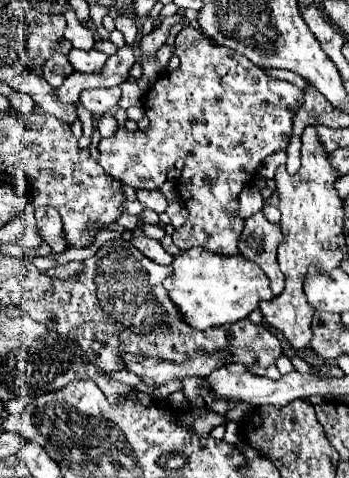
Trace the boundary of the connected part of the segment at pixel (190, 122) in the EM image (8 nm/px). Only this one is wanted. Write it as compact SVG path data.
M184 26L175 39L175 53L181 58L181 66L159 78L153 90L145 94L143 108L149 116L147 130L137 130L131 134L131 144L103 144L101 138L97 150L99 164L105 168L105 172L133 188L153 188L163 184L167 170L173 168L177 158L183 158L185 166L181 178L177 180L177 190L183 206L189 210L189 218L185 226L173 232L175 246L179 250L201 246L215 254L235 256L239 254L237 242L243 226L243 220L237 214L237 196L269 154L289 146L295 108L301 106L303 92L285 80L267 76L265 70L253 66L253 62L247 58L241 58L241 54L233 54L233 50L225 50L223 46L203 46L205 42L207 40L201 32Z

